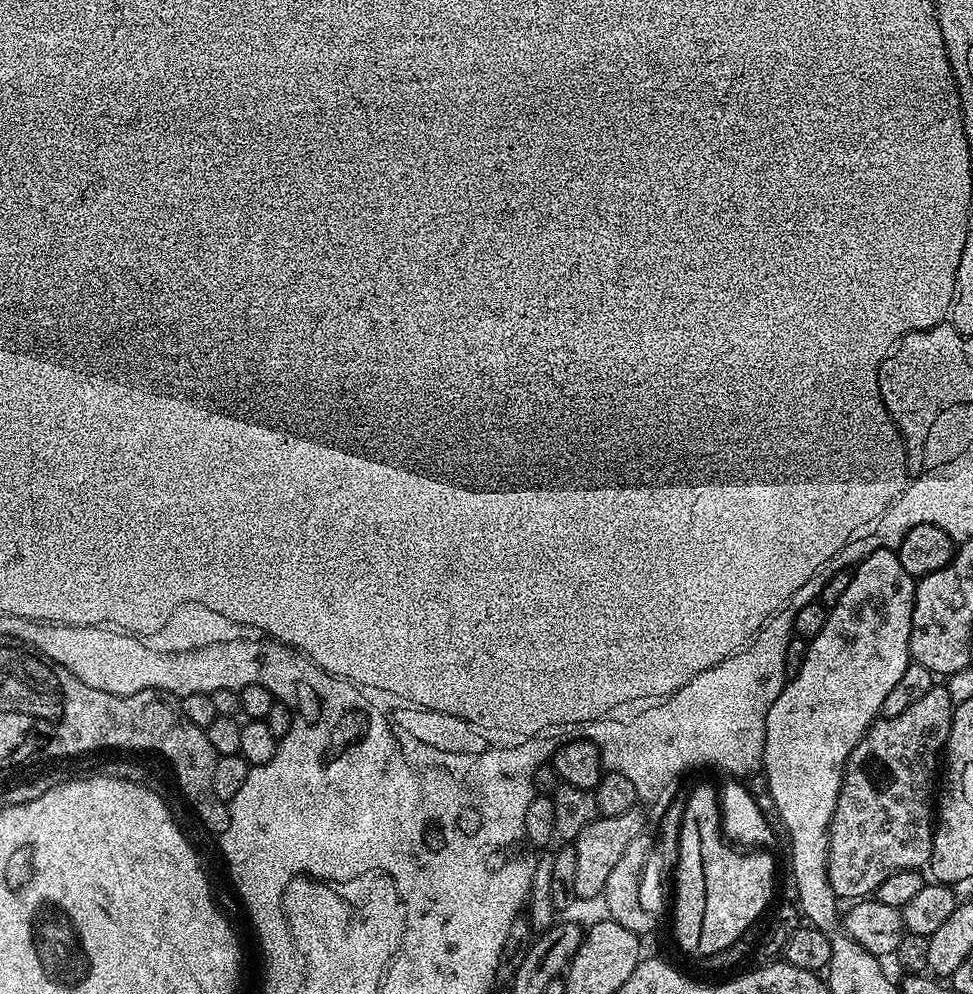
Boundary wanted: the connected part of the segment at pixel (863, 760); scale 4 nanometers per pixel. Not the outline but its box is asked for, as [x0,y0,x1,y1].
[828,686,954,902]

